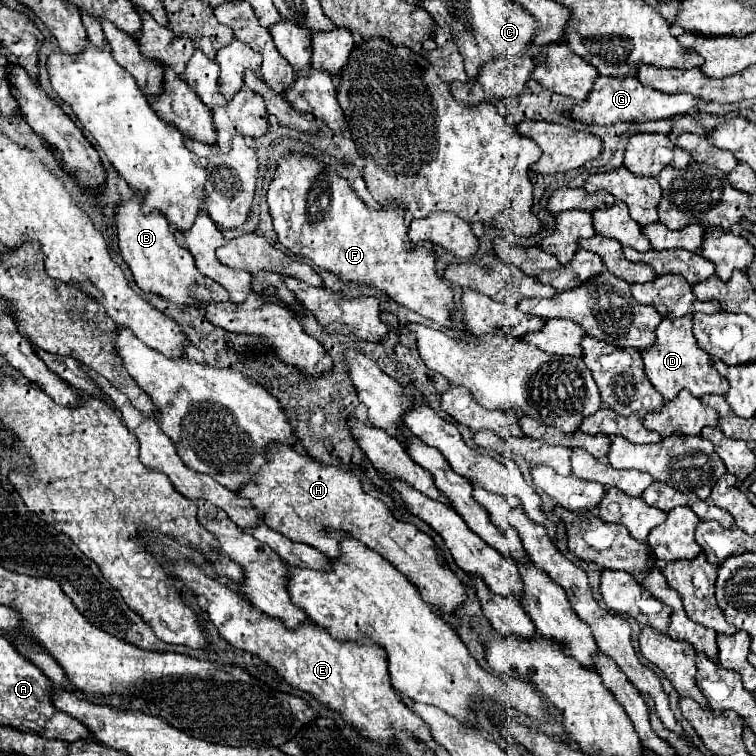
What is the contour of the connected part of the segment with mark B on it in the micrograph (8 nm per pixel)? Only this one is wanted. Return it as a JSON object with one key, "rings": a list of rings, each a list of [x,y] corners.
{"rings":[[[133,192],[129,200],[121,200],[115,208],[115,224],[117,224],[117,236],[119,236],[119,250],[127,266],[131,268],[131,274],[137,282],[137,286],[143,292],[159,294],[175,304],[189,304],[189,306],[201,306],[207,302],[223,302],[229,300],[229,294],[225,288],[221,288],[215,280],[203,276],[193,256],[181,248],[171,234],[169,222],[153,210],[151,214],[145,214],[141,210],[143,194]]]}

